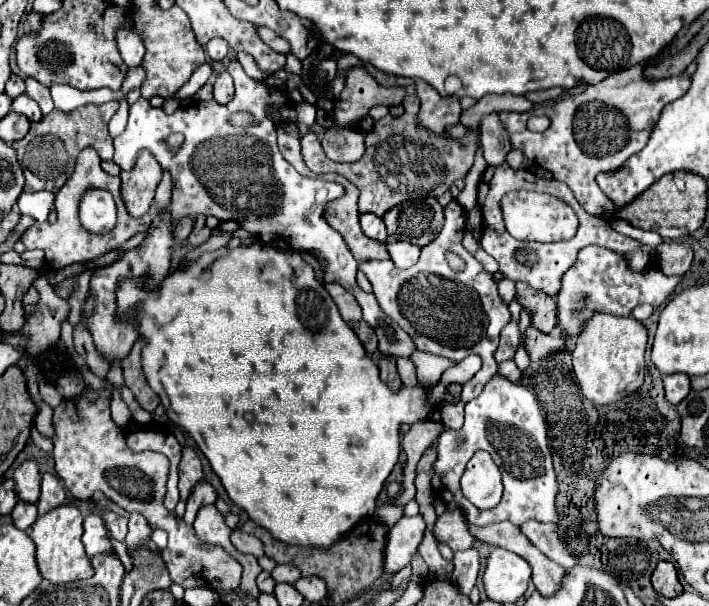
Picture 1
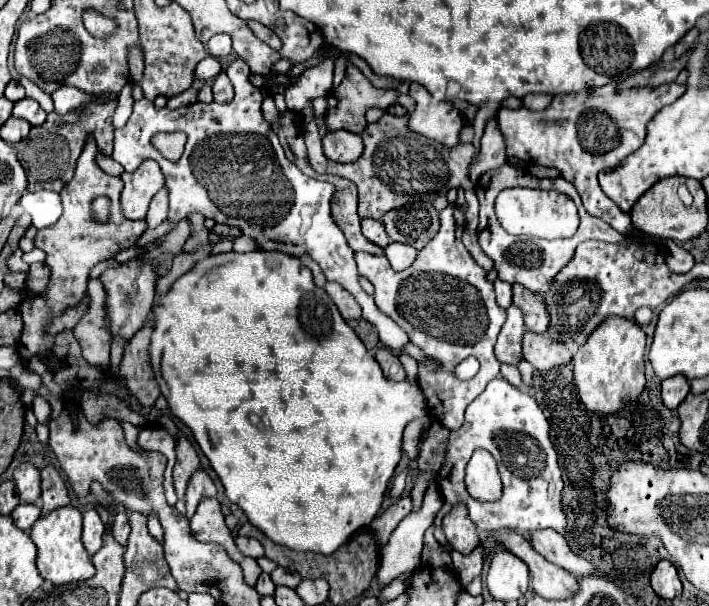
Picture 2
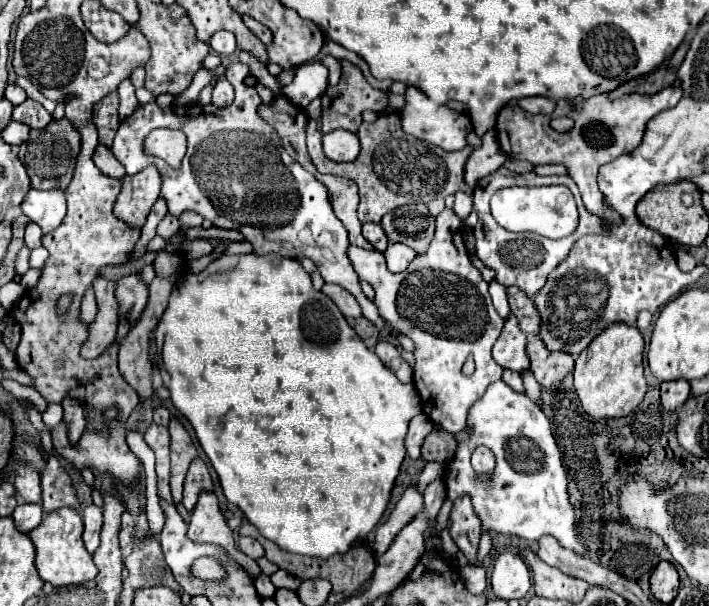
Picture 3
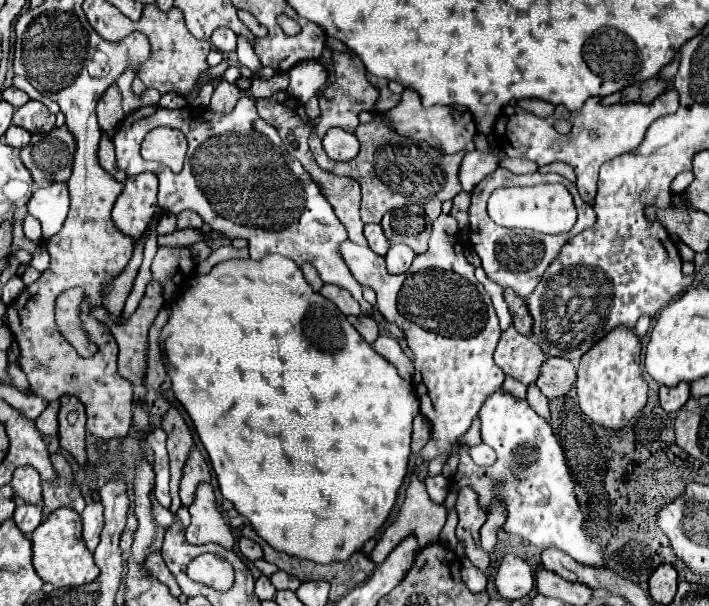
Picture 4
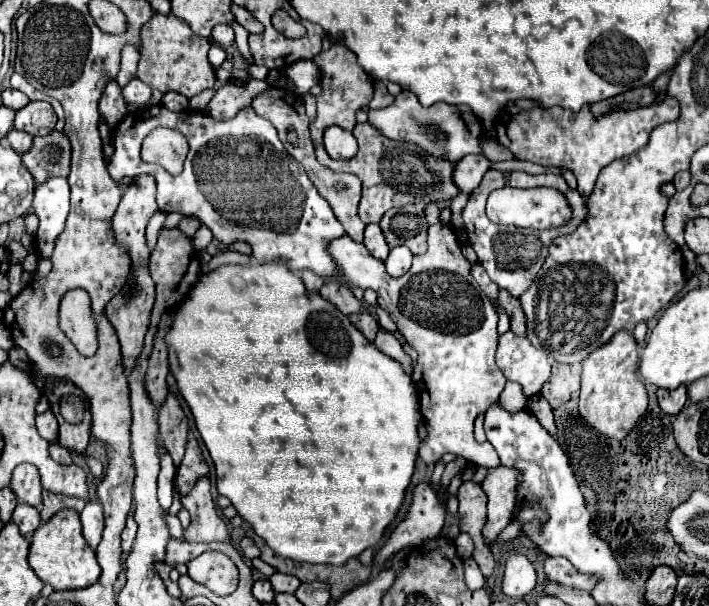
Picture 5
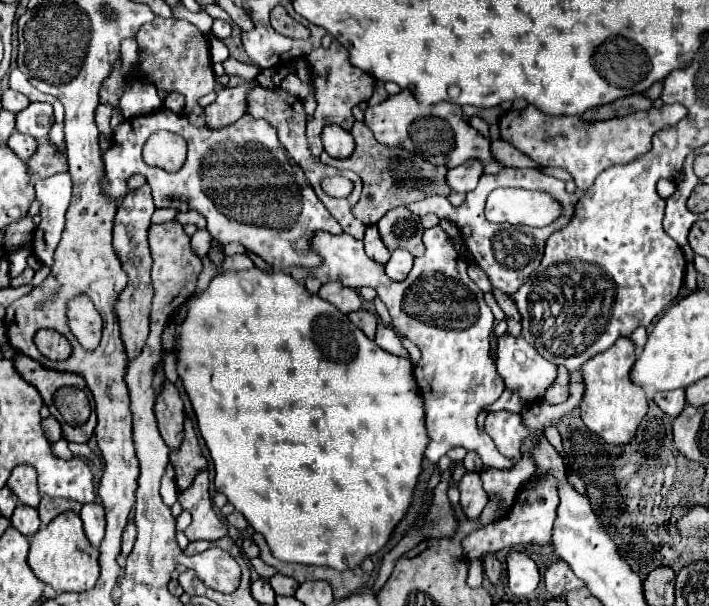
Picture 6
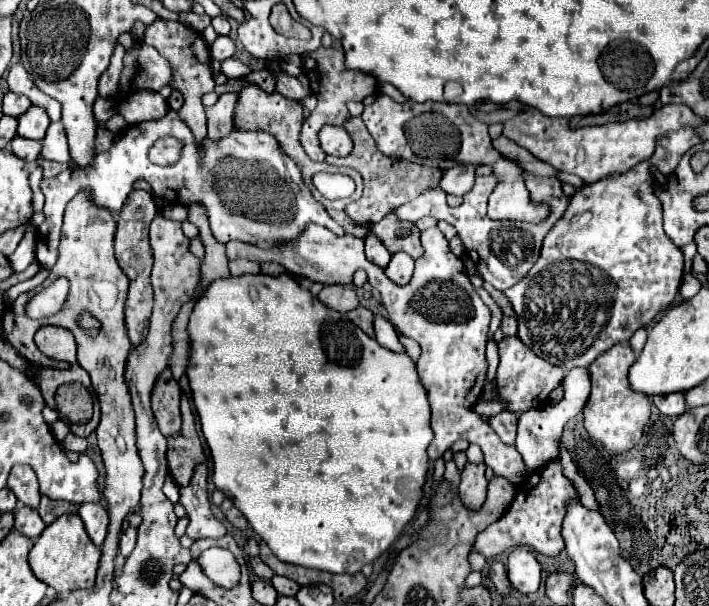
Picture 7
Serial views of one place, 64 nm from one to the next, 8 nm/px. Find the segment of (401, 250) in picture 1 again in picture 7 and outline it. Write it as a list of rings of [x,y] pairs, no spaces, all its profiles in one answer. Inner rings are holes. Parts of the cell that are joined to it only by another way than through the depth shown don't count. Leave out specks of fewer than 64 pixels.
[[[396,252],[384,272],[394,284],[404,286],[412,278],[412,270],[414,270],[414,260],[410,256],[404,256],[404,252]]]

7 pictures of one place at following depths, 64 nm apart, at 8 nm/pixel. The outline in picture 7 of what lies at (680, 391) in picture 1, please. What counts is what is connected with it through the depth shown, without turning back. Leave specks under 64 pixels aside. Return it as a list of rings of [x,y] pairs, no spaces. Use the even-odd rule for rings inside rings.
[[[676,392],[676,394],[668,394],[668,396],[654,396],[652,398],[654,406],[664,414],[664,416],[680,416],[684,410],[686,410],[686,404],[684,404],[684,394],[682,392]]]

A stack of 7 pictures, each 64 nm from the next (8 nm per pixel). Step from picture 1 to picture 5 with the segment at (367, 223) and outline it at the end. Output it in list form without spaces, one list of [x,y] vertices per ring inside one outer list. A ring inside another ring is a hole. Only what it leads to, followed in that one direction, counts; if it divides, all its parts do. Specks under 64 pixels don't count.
[[[368,224],[366,226],[366,232],[364,232],[364,246],[368,248],[368,252],[378,258],[378,260],[386,260],[388,258],[388,244],[380,232],[380,226],[378,224]]]

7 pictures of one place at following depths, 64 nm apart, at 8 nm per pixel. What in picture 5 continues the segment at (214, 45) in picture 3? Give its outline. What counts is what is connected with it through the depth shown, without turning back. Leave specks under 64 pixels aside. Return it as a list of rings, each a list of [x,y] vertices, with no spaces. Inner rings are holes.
[[[216,24],[212,30],[212,42],[220,46],[230,46],[234,42],[234,30],[228,24]]]

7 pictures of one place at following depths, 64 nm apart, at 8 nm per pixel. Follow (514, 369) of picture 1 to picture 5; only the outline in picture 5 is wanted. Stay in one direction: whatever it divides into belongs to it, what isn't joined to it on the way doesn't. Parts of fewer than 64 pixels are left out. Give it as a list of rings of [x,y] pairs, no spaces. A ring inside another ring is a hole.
[[[508,382],[504,392],[500,394],[500,404],[508,410],[508,412],[518,412],[526,406],[526,396],[522,394],[522,386],[516,382]]]

